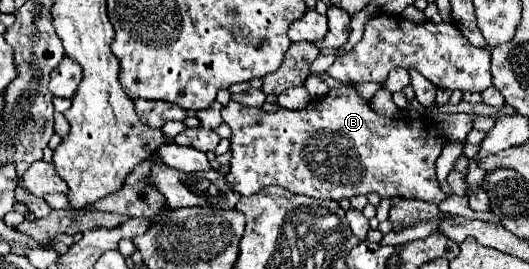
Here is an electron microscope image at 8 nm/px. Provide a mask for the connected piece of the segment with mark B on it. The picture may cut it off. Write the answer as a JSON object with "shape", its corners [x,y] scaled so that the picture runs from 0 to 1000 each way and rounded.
{"shape":[[[669,320],[624,335],[612,364],[594,364],[571,409],[529,401],[526,416],[499,416],[495,401],[469,401],[450,379],[431,379],[420,401],[420,446],[435,468],[435,639],[427,647],[431,691],[457,721],[476,729],[499,691],[526,684],[556,721],[575,721],[586,736],[647,743],[677,721],[711,714],[718,736],[764,729],[786,736],[817,758],[832,758],[843,729],[824,669],[820,595],[843,543],[843,513],[828,476],[805,439],[730,439],[711,424],[692,372],[677,357]]]}

